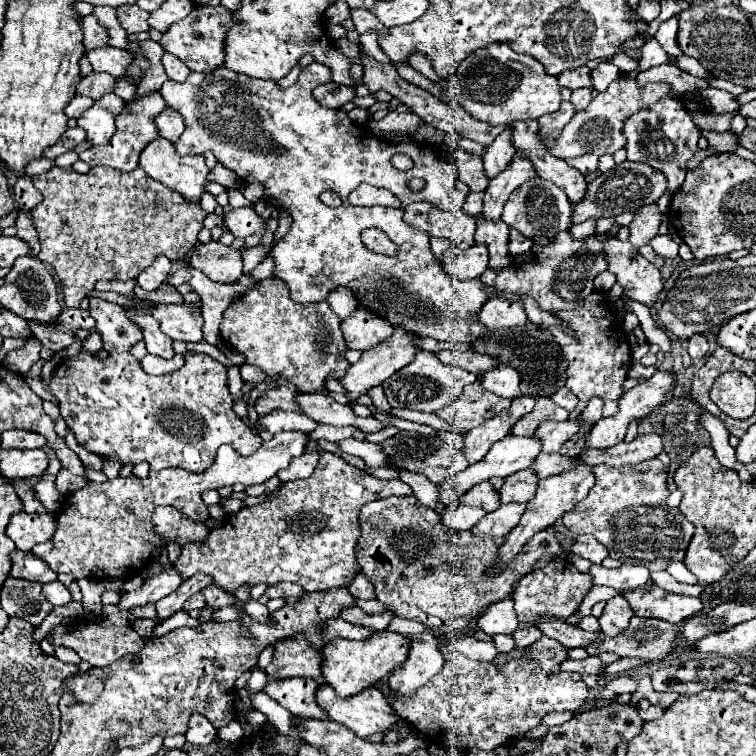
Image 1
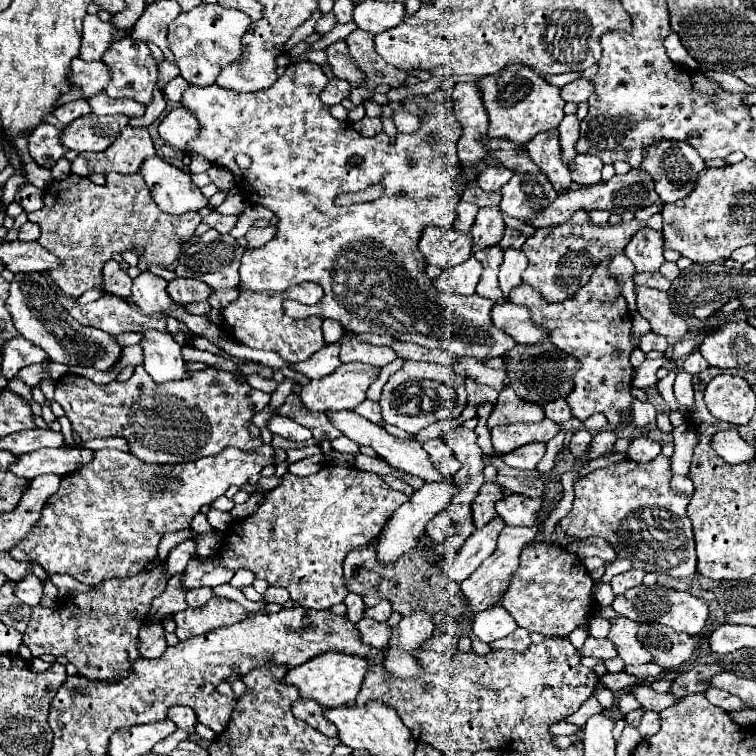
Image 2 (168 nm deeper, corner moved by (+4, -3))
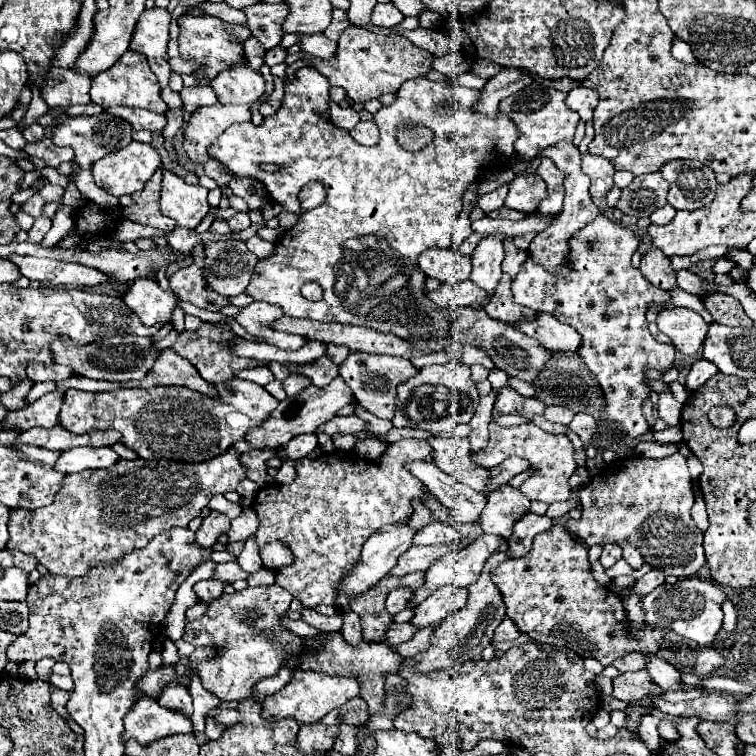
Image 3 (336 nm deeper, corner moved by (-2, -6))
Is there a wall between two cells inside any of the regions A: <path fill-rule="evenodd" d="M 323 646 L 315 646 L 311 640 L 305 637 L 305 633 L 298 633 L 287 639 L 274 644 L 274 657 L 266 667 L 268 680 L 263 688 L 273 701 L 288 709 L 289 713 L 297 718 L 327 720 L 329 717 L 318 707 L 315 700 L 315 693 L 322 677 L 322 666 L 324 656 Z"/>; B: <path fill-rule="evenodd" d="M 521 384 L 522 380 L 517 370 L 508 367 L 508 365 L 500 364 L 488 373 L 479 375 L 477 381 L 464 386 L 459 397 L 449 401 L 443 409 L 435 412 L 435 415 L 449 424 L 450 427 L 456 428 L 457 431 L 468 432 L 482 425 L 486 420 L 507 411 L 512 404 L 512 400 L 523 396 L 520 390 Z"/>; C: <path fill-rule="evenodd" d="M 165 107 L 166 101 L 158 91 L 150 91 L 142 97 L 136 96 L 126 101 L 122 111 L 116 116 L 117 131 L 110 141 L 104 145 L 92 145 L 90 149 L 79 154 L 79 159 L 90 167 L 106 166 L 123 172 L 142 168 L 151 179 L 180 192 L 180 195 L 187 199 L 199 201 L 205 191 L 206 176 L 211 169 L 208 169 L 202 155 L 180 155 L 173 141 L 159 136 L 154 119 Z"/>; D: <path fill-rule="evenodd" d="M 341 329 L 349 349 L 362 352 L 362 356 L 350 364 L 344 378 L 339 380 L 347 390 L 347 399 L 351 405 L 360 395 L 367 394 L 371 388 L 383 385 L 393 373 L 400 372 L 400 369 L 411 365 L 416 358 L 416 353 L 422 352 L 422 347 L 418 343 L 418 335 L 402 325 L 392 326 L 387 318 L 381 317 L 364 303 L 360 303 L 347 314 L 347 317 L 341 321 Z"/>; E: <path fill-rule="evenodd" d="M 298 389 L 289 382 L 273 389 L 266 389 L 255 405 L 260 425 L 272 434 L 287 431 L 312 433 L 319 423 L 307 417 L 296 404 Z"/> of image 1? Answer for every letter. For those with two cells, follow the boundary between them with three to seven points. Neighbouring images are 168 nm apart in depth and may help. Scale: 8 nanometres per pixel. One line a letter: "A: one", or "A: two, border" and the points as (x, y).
A: two, border (268, 680), (288, 676), (309, 676), (319, 681)
B: two, border (479, 379), (481, 384), (489, 391), (511, 400)
C: two, border (158, 136), (141, 151), (137, 164), (138, 167)
D: two, border (394, 326), (391, 335), (362, 352)
E: two, border (300, 412), (298, 410), (275, 408), (260, 416)

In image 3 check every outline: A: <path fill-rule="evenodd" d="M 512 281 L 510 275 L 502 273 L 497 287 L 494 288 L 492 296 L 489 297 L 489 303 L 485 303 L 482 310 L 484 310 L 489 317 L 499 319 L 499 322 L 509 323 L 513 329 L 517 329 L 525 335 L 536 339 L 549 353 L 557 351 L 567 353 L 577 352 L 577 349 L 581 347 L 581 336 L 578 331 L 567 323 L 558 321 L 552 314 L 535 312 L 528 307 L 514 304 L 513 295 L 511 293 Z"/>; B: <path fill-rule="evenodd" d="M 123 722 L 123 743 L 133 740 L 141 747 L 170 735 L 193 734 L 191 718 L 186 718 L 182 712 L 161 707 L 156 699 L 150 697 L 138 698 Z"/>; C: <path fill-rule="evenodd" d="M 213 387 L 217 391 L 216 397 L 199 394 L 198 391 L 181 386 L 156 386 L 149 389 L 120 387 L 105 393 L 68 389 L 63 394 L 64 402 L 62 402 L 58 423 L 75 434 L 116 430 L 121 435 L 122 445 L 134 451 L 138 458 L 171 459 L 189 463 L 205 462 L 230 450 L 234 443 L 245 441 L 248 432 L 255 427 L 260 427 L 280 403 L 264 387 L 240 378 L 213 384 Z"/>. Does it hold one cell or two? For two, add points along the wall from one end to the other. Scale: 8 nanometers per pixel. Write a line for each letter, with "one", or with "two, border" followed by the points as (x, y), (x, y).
A: two, border (535, 312), (531, 318), (525, 318), (511, 324)
B: one
C: one

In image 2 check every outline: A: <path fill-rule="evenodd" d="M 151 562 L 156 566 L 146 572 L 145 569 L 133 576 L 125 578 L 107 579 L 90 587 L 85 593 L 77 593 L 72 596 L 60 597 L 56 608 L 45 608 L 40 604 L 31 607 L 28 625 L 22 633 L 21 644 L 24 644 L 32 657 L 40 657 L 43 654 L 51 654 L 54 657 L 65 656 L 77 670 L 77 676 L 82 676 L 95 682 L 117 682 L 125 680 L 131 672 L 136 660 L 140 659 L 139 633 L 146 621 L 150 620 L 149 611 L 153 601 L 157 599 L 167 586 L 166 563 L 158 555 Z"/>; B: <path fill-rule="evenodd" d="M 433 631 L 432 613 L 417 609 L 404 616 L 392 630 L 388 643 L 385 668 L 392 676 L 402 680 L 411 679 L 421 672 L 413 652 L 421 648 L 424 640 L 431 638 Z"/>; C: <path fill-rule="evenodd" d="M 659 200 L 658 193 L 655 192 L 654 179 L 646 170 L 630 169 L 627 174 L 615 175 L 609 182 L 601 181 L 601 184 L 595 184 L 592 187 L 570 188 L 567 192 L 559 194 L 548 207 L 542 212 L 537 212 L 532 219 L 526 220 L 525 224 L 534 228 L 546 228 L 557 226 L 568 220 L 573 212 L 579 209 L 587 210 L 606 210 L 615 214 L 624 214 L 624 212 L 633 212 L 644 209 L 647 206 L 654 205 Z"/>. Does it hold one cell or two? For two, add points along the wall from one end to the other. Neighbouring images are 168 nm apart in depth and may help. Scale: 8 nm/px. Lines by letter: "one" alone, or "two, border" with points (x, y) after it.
A: one
B: one
C: one

